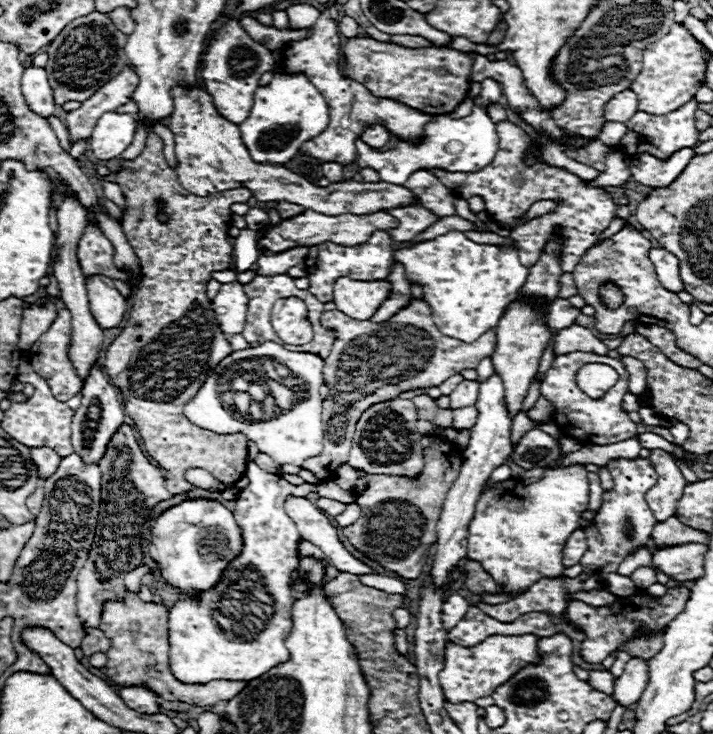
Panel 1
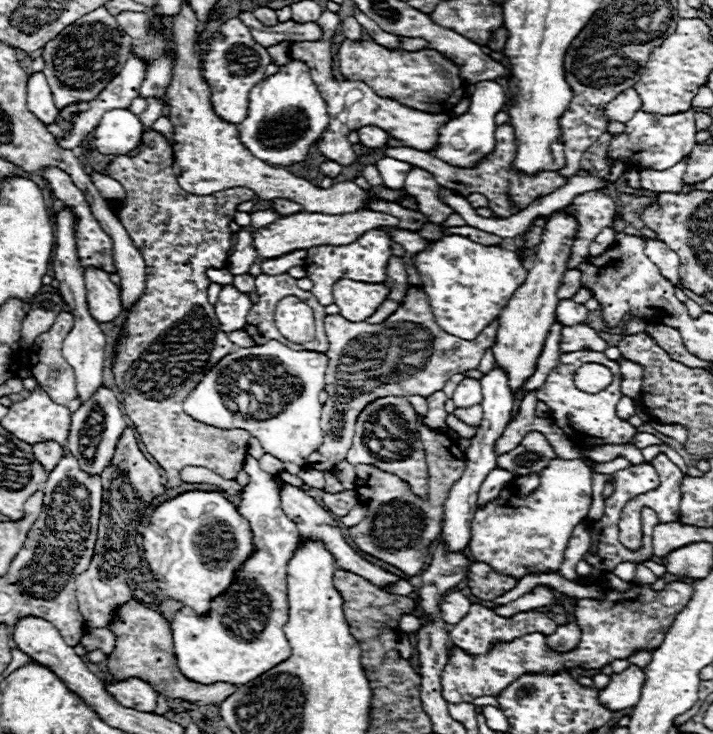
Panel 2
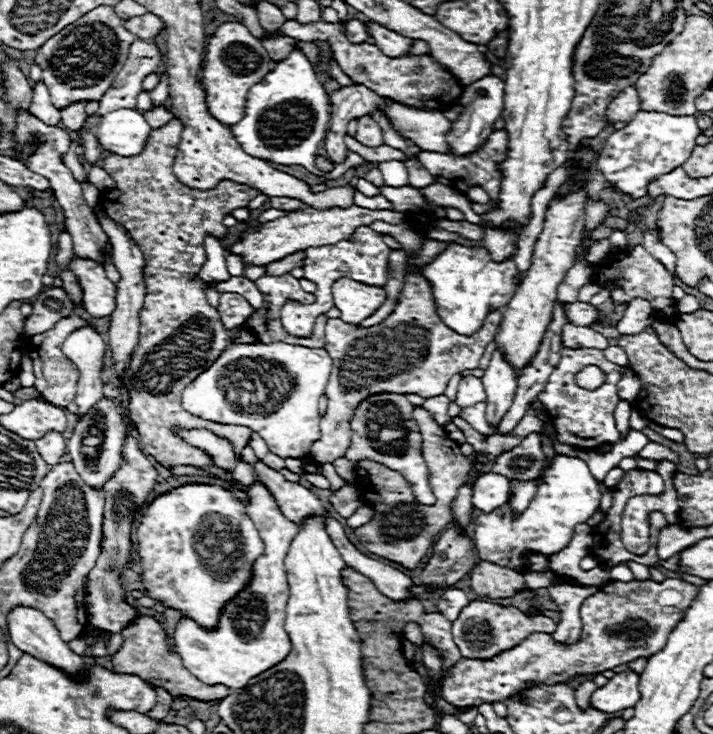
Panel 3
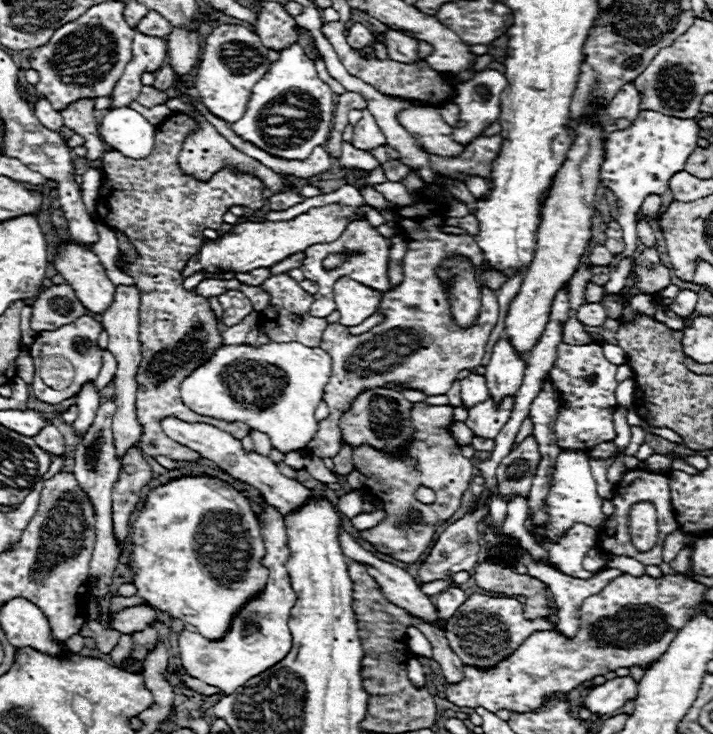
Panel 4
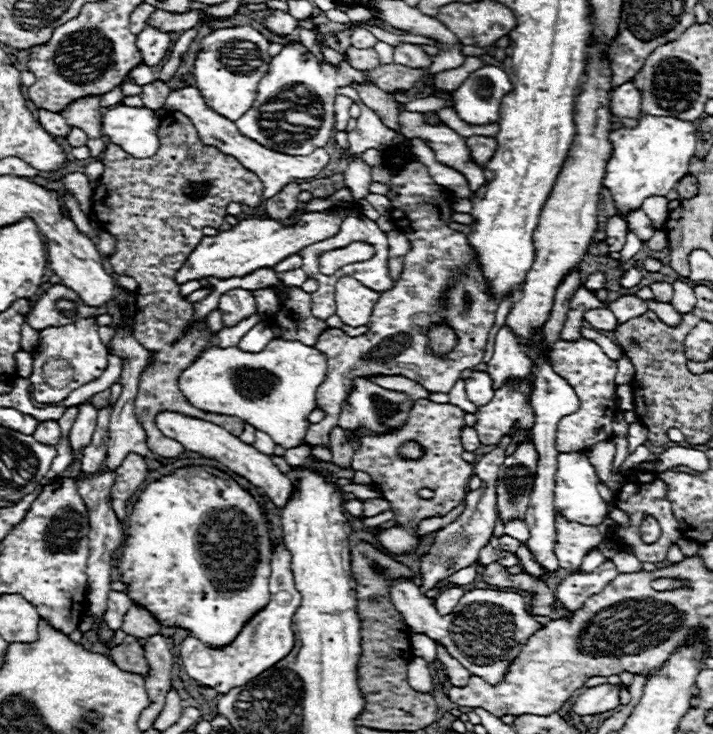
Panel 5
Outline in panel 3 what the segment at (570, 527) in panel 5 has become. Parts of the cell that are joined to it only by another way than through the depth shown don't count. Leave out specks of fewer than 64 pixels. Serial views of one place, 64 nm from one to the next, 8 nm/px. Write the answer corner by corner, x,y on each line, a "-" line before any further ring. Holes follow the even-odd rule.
578,524
574,528
570,544
558,554
548,556
550,570
572,582
602,587
610,580
607,569
601,566
599,571
586,571
580,568
580,560
590,552
590,546
592,546
592,526

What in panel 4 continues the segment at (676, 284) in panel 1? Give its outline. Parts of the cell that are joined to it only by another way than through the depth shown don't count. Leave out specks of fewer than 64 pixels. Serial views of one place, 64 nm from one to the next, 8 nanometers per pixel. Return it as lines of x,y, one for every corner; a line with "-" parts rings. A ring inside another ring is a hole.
638,220
636,224
636,232
638,232
638,238
644,246
652,246
656,242
656,236
654,236
654,230
650,228
650,224
646,220

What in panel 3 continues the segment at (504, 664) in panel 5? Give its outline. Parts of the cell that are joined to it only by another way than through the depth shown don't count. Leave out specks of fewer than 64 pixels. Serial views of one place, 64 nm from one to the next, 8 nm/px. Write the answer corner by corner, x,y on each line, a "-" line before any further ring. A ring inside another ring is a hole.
328,518
326,530
328,530
332,542
336,544
338,552
342,554
346,566
352,566
352,568
356,568
358,572
362,572
364,576
368,576
382,594
386,594
386,596
388,596
390,600
394,600
394,602
404,602
404,600
416,598
414,594
410,594
410,588
414,586
412,578
406,576
404,572
388,566
388,564
382,564
382,562
372,560
370,556
362,554
362,552
348,540
348,536
346,536
346,532
344,532
344,528
340,526
338,520
-
470,600
470,604
462,610
462,614
452,624
452,638
462,654
462,658
474,658
474,660
488,660
498,656
500,652
506,652
518,642
522,642
532,632
546,632
552,634
556,630
556,622
546,616
526,616
522,610
518,610
512,604
494,604
490,600

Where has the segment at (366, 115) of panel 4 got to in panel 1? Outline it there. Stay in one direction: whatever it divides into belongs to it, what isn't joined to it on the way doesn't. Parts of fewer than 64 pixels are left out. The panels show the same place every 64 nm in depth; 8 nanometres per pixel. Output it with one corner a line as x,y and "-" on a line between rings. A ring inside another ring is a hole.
368,126
364,132
362,132
362,136
360,136
370,148
382,148
382,146
386,146
388,142
390,142
390,134
388,134
388,130
384,128
384,126

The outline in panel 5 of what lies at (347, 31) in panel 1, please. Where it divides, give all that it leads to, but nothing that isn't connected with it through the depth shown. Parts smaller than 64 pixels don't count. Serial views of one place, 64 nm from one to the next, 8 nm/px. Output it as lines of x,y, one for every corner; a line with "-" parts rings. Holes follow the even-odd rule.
354,28
352,30
352,38
350,44
354,48
374,48
374,44
378,42
378,38
374,34
370,34
366,28

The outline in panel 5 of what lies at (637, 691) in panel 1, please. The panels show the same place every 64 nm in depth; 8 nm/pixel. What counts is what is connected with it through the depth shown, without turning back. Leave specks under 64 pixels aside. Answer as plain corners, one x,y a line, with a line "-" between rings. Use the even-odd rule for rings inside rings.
600,684
594,688
586,688
586,692
576,698
570,712
572,716
594,716
606,710
614,710
618,704
618,688
610,684

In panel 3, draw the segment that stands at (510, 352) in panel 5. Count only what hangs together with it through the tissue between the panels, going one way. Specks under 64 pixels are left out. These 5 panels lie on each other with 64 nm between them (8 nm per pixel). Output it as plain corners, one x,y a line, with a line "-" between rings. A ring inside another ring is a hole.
494,350
490,366
484,370
482,384
486,388
486,418
498,424
508,412
518,386
518,374
506,362
502,350

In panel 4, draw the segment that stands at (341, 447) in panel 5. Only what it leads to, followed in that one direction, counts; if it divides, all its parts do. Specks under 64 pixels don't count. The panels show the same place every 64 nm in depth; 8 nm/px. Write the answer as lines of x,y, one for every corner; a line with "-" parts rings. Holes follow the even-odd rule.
342,444
340,454
334,456
334,466
336,466
336,472
342,474
342,476
348,476
354,470
354,464
352,464
352,446
350,444

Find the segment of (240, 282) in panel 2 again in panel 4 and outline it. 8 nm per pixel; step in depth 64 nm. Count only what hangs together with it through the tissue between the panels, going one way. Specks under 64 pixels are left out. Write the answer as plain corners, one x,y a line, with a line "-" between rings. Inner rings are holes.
174,112
156,128
156,146
148,158
126,158
116,150
108,150
102,154
102,170
106,178
102,180
98,198
96,198
96,214
100,220
126,234
130,244
138,250
138,260
132,264
118,264
124,274
136,280
136,286
142,288
140,298
140,326
138,336
142,344
142,364
136,374
138,392
136,392
136,420
142,426
140,446
150,456
166,456
172,460
188,460
196,462
200,458
198,452
174,442
168,438
160,426
164,416
176,416
186,422
206,422
212,424
234,438
244,438
248,434
248,426
244,422
222,422
216,418
206,418
194,414
184,406
180,398
180,382
188,376
196,366
200,366
218,346
222,346
220,328
216,316
212,314
208,300
210,296
220,296
228,290
242,290
256,312
266,310
270,306
270,294
258,286
244,286
238,280
202,280
194,292
186,292
182,288
182,268
202,246
202,230
214,228
218,230
222,224
222,216
230,206
248,206
262,208
262,182
258,178
250,178
248,174
234,174
228,166
226,170
218,170
208,182
200,182
182,174
178,156
184,144
184,138
194,132
194,120
186,114

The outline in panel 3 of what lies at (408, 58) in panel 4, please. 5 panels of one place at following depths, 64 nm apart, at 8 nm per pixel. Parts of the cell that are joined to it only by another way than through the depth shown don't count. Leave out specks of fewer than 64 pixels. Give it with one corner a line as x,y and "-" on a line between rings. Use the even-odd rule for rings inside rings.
366,24
370,36
376,40
376,46
384,52
384,54
390,54
390,58
402,58
406,54
410,54
410,46
414,44
414,40
402,36
402,34
396,34
396,32
390,32
378,24

